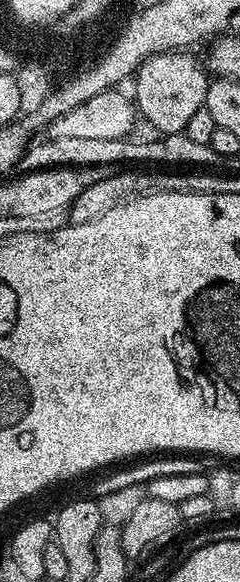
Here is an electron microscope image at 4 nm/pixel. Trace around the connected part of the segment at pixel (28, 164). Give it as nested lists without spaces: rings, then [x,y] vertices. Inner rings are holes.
[[[184,132],[169,134],[167,136],[153,137],[151,141],[133,141],[134,139],[113,139],[93,137],[59,137],[44,140],[28,146],[23,154],[18,170],[28,171],[43,170],[49,167],[61,166],[102,166],[115,165],[151,165],[153,163],[169,163],[171,167],[202,167],[201,165],[224,164],[224,159],[219,153],[213,152],[211,145],[194,142]]]

